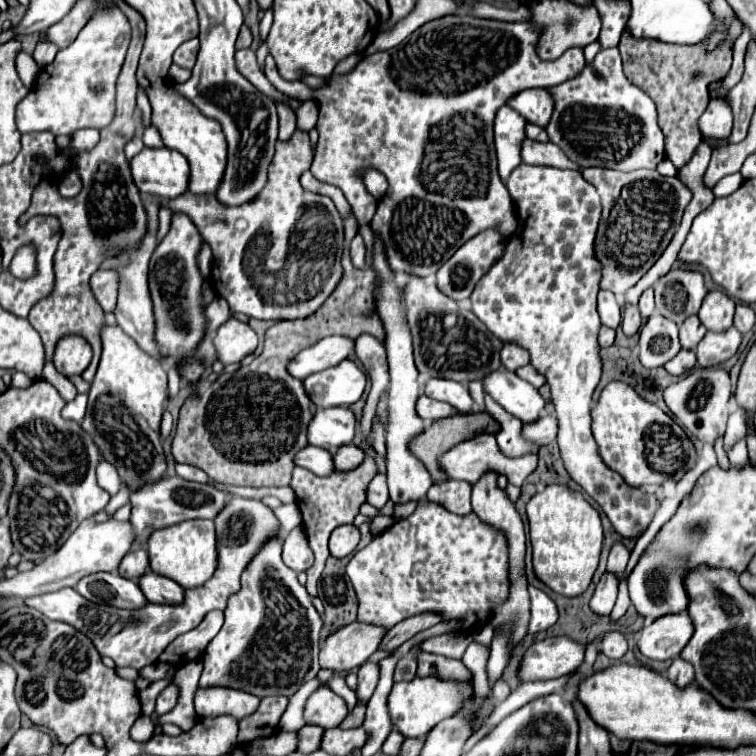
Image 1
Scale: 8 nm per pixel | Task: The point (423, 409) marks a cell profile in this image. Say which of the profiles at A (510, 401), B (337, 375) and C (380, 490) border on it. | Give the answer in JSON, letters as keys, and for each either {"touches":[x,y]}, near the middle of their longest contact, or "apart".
{"A":"apart","B":"apart","C":"apart"}

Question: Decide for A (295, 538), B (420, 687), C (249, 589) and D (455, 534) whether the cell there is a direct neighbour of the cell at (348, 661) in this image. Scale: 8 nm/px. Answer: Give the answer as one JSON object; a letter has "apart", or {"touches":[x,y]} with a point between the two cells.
{"A":"apart","B":"apart","C":{"touches":[318,654]},"D":{"touches":[372,623]}}

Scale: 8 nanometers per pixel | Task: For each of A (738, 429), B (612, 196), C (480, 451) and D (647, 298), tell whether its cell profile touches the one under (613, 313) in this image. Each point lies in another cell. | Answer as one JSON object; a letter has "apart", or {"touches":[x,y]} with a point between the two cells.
{"A":"apart","B":{"touches":[610,290]},"C":"apart","D":"apart"}

